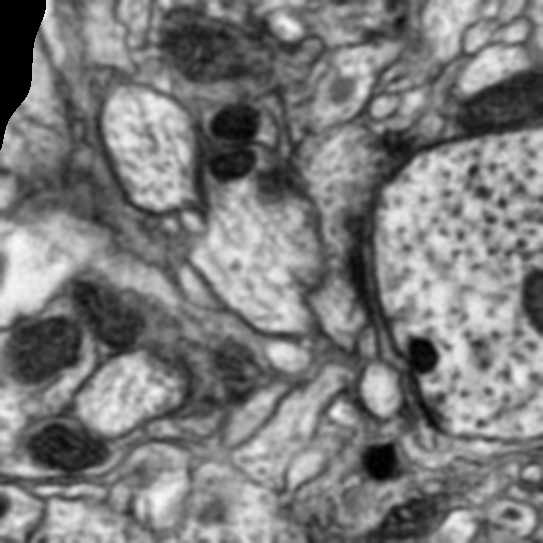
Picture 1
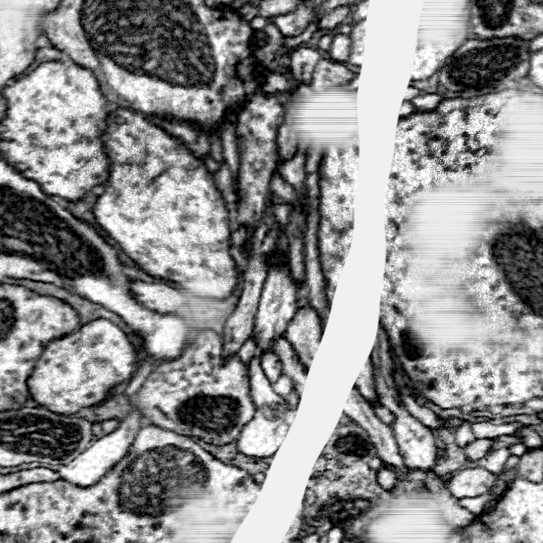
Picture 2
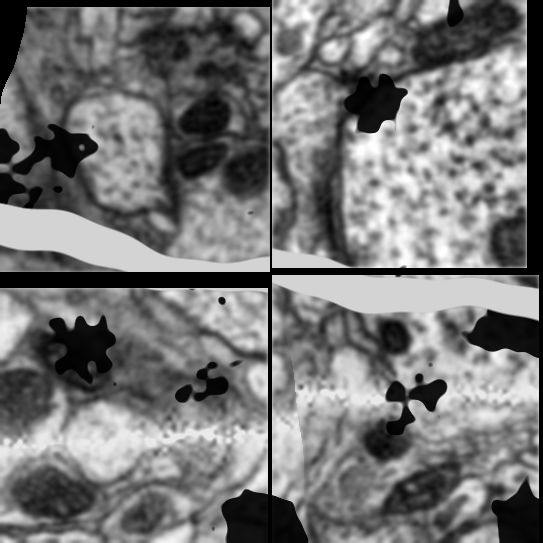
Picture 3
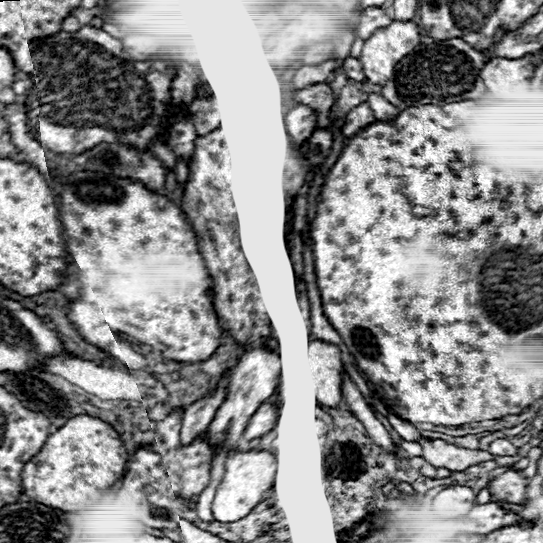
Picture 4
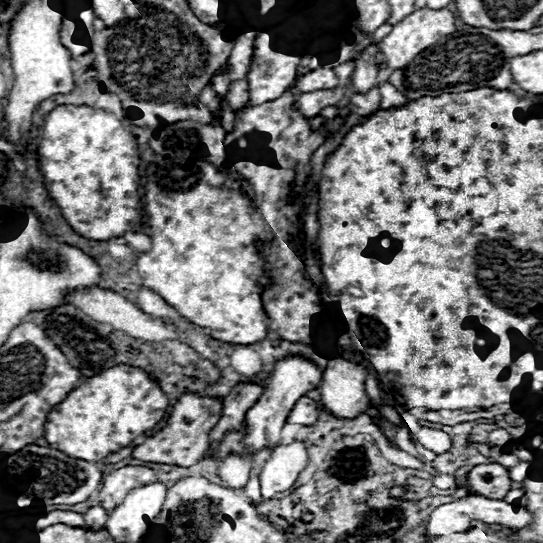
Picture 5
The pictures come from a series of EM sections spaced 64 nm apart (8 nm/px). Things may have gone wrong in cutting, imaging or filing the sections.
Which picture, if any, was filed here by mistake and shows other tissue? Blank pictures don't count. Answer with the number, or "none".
none

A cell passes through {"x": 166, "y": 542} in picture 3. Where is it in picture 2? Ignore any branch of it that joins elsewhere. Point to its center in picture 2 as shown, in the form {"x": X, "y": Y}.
{"x": 108, "y": 451}

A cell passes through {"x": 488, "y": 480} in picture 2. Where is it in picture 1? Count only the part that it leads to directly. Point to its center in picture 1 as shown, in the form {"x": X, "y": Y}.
{"x": 461, "y": 526}

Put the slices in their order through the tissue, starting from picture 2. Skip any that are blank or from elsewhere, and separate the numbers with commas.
2, 4, 5, 1, 3

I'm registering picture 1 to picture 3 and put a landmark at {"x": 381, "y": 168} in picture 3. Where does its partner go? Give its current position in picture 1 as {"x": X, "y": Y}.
{"x": 413, "y": 233}

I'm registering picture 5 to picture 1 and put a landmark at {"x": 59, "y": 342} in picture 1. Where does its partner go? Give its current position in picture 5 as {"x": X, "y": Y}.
{"x": 24, "y": 369}

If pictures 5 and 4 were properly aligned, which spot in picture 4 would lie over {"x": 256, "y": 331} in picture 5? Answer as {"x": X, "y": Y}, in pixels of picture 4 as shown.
{"x": 214, "y": 348}

